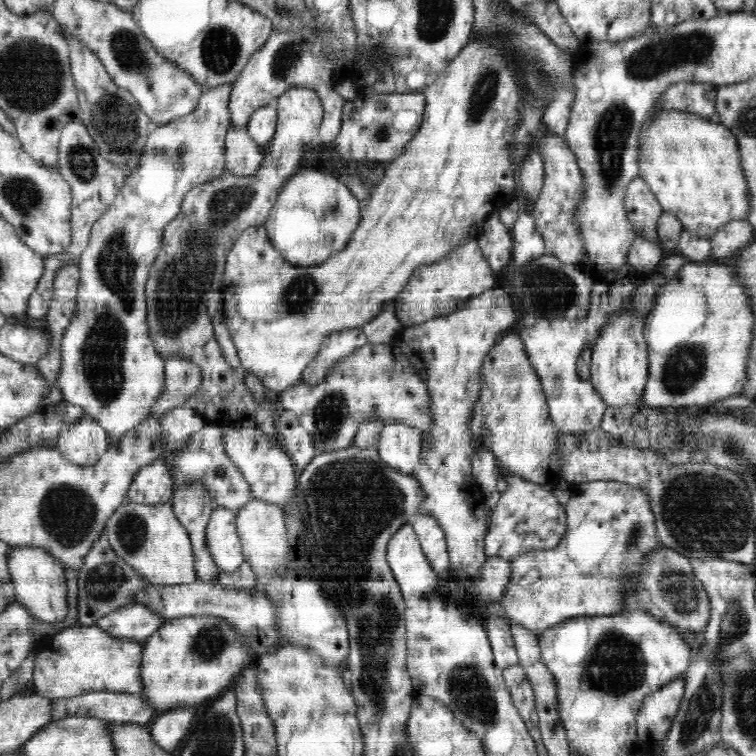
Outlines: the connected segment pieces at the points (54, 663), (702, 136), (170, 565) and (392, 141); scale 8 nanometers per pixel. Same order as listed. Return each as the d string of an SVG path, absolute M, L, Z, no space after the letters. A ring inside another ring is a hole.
M79 625L62 629L60 633L40 640L34 652L37 656L35 657L32 689L51 701L58 698L76 698L75 696L90 691L106 690L142 695L142 690L144 690L141 663L145 652L145 642L128 638L113 638L98 625Z
M660 110L650 119L650 126L641 129L639 174L647 182L664 211L675 214L683 228L699 238L710 238L728 222L744 219L750 212L751 195L741 166L739 142L716 119L710 120L680 110Z
M129 502L109 518L105 531L110 547L152 585L181 585L197 579L194 551L186 527L174 514L172 503L157 505Z
M420 91L376 93L374 96L360 92L356 99L344 104L342 126L331 143L331 152L336 154L340 163L395 160L420 128L425 108L426 97Z

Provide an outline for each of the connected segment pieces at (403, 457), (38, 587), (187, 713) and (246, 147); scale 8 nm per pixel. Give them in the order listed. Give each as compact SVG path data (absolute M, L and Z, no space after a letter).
M401 422L385 423L376 446L380 460L398 469L400 473L410 474L420 462L423 432Z
M14 546L8 552L8 571L11 584L15 588L15 600L23 604L28 612L40 621L58 624L64 621L68 612L68 586L66 585L65 568L53 556L41 548L31 546Z
M196 708L167 710L149 726L150 734L154 737L154 741L158 743L158 747L172 752L178 748L178 744L188 734L194 716L196 716Z
M230 127L225 138L225 169L235 176L254 175L264 161L265 151L248 134L246 127Z

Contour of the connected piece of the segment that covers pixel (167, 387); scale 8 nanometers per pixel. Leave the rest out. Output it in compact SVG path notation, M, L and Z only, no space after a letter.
M172 355L165 360L164 375L162 396L156 400L156 404L152 404L150 410L154 417L162 417L168 410L184 406L202 382L200 367L192 359L180 355Z

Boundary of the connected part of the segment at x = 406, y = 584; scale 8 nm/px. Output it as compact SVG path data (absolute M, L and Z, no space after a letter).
M409 523L390 538L386 561L407 603L424 599L438 584L438 575L424 554L413 525Z

